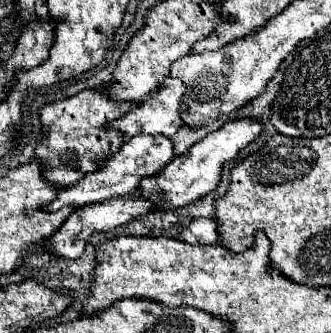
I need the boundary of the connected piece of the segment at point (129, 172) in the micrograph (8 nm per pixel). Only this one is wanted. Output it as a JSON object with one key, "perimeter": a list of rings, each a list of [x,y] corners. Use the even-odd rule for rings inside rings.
{"perimeter":[[[136,135],[128,141],[122,143],[120,151],[112,155],[108,161],[102,163],[102,167],[94,173],[88,173],[84,179],[80,179],[76,185],[66,187],[60,191],[54,201],[44,205],[44,211],[58,211],[62,207],[82,207],[88,203],[96,201],[106,201],[112,197],[122,197],[122,195],[134,195],[136,189],[140,187],[140,181],[144,177],[152,177],[160,173],[174,157],[174,143],[168,137],[152,137],[152,135]]]}

